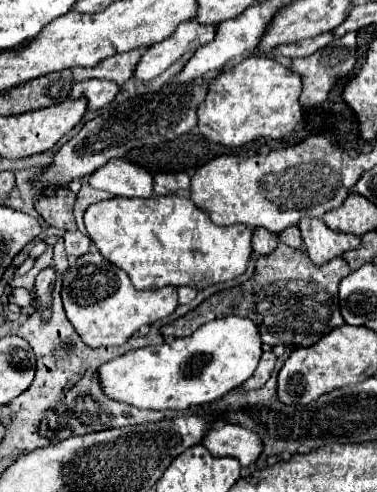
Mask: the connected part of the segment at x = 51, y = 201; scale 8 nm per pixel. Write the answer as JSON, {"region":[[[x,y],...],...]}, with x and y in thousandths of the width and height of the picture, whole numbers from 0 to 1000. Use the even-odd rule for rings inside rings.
{"region":[[[146,384],[109,396],[93,413],[93,425],[119,445],[130,461],[146,461],[156,470],[204,470],[194,421],[199,421],[199,392],[183,384]]]}

